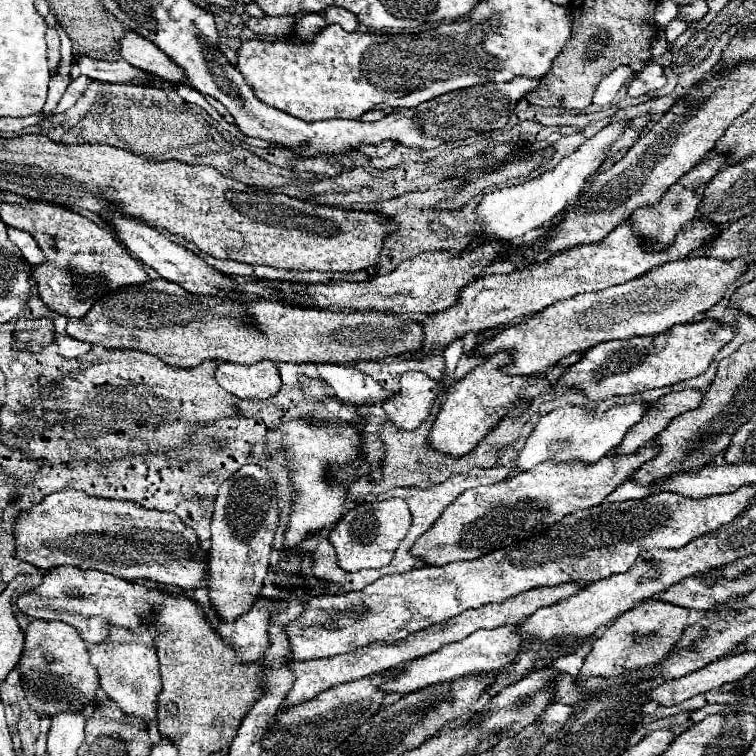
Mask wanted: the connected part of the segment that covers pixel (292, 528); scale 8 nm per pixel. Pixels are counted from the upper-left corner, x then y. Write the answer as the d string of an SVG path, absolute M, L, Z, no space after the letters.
M289 421L277 431L267 435L267 455L275 455L279 449L285 451L285 465L293 471L291 485L295 491L291 515L289 515L289 529L285 533L285 545L297 547L301 539L309 533L309 527L325 527L337 523L343 515L343 501L347 491L343 487L331 487L325 481L325 469L331 465L345 465L345 463L359 463L359 473L367 473L369 465L357 459L357 429L355 427L341 427L341 425L313 425L307 421Z

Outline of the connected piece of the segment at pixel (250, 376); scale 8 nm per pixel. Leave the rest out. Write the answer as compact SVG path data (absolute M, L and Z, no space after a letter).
M221 361L217 367L217 383L239 399L267 399L281 387L279 371L273 361L239 365Z

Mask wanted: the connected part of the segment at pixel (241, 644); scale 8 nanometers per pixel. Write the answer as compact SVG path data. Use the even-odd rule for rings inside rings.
M257 595L253 607L251 607L245 615L241 615L239 619L235 619L235 621L231 621L231 623L227 623L227 621L225 621L217 611L213 611L213 609L203 609L203 613L207 613L207 623L211 625L211 629L217 631L217 633L221 635L221 639L225 639L225 641L235 649L239 661L245 663L245 665L249 665L249 663L259 663L259 661L263 659L265 651L269 649L269 645L271 645L269 619L271 619L273 611L281 611L283 607L287 607L287 603L281 601L281 599L267 599L267 597L263 597L263 595Z

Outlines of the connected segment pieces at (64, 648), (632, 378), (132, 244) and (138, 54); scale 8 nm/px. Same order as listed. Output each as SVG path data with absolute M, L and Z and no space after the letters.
M35 619L25 629L25 651L17 665L21 675L21 687L27 695L31 711L39 717L53 717L63 711L81 711L85 719L91 719L93 711L101 703L101 683L97 667L89 661L89 647L81 633L61 621Z
M697 321L687 325L671 327L669 331L663 331L661 335L649 335L649 339L629 339L629 343L601 343L599 347L591 347L575 365L571 365L565 375L559 377L559 385L575 387L581 391L589 401L605 401L615 395L635 395L647 389L667 387L681 381L687 381L691 377L701 375L709 363L713 361L713 355L733 339L733 323L723 325L719 321Z
M117 213L107 217L107 221L111 221L115 225L119 237L129 247L129 251L137 259L141 259L145 265L153 267L163 279L179 283L183 289L187 289L191 293L197 293L197 295L221 295L221 291L227 293L229 289L233 289L233 281L227 275L223 275L221 271L213 269L211 265L207 265L203 259L199 259L197 255L187 251L183 245L177 245L177 243L169 241L155 227L151 227L151 225L147 225L143 221L125 217L125 215L117 215Z
M125 31L125 35L119 39L119 55L133 67L157 75L159 79L171 83L187 81L185 73L161 49L157 49L151 41L145 41L133 31Z

